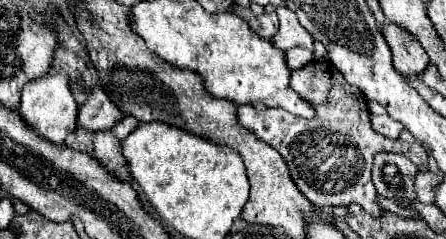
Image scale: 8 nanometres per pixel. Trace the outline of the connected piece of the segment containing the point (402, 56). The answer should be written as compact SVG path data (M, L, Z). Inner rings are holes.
M383 24L381 32L393 52L393 64L401 74L419 74L427 68L429 58L423 46L405 28L399 28L397 24Z

